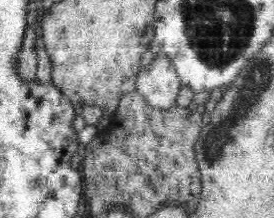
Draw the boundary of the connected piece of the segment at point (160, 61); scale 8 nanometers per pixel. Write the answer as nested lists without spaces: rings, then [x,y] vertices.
[[[157,54],[149,66],[140,70],[135,91],[145,98],[147,104],[168,109],[175,105],[181,88],[181,79],[170,58]]]

